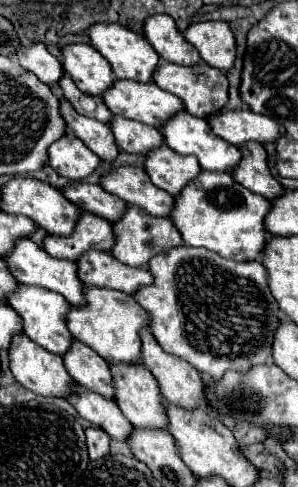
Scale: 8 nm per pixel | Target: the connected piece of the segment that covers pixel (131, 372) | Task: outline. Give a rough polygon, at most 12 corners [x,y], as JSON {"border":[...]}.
{"border":[[109,364],[113,398],[137,428],[165,430],[161,390],[143,364]]}

